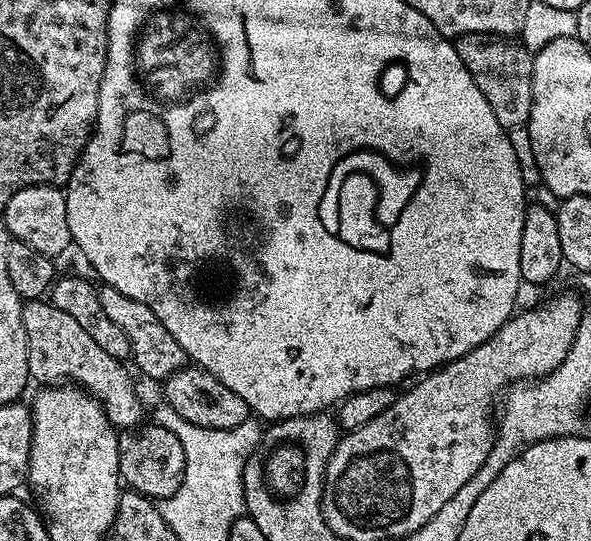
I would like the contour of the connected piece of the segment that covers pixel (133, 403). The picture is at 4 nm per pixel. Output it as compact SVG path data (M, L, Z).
M26 300L22 303L22 319L28 340L28 372L35 383L39 382L39 387L54 388L59 384L73 384L87 391L90 397L100 403L111 426L115 428L134 428L143 421L142 402L138 399L138 390L129 372L122 367L125 365L119 359L108 356L108 352L104 352L104 348L100 348L100 344L96 344L96 340L92 340L92 336L88 336L88 332L84 332L84 328L80 328L72 316L60 312L48 300Z

